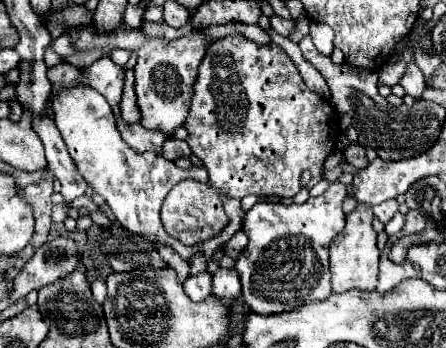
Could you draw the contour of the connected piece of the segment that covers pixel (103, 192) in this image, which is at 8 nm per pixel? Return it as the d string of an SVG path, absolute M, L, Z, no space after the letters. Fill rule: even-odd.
M70 86L70 88L60 88L56 94L50 98L52 110L54 110L54 122L56 128L60 130L64 144L80 172L80 176L88 182L88 186L100 194L110 210L114 212L114 218L130 232L138 232L148 236L152 242L162 242L172 246L184 260L190 260L194 252L202 248L202 252L212 258L212 252L222 248L234 232L242 228L242 216L244 212L240 210L240 200L228 200L228 196L222 200L224 212L228 216L226 228L220 232L224 236L222 240L206 240L196 246L184 246L180 240L174 240L160 222L160 206L166 198L166 194L184 178L188 176L206 176L206 170L194 166L192 170L182 170L174 162L166 160L162 154L148 152L148 154L138 154L134 152L120 136L116 128L116 118L112 114L110 104L102 98L100 92L94 92L92 88L86 86Z

